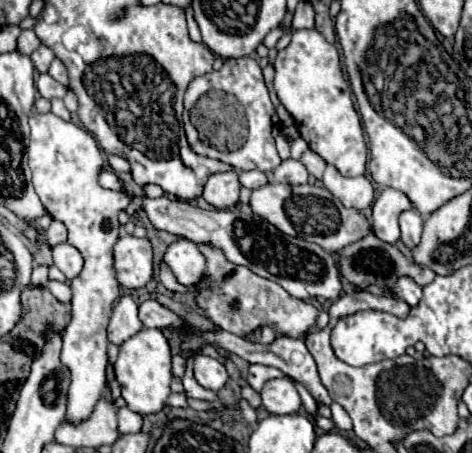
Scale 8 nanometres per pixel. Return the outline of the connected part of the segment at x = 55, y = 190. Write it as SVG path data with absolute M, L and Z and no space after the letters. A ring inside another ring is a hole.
M51 112L31 114L29 116L29 126L31 126L31 142L29 142L29 148L27 148L27 156L29 156L29 168L33 172L35 192L41 198L41 204L45 206L45 210L51 214L51 218L61 220L67 226L67 230L69 230L67 242L73 244L85 260L85 266L83 266L81 274L71 280L73 318L63 332L63 350L61 350L61 362L71 372L65 422L67 424L81 424L91 416L91 412L95 410L97 402L101 400L101 394L103 394L103 388L105 388L107 344L109 344L107 324L109 324L113 302L121 296L121 286L119 286L119 282L115 278L115 272L113 272L113 244L119 238L117 214L119 214L119 210L127 208L129 196L123 194L123 192L113 192L113 190L105 190L105 188L99 186L97 176L103 170L103 158L101 158L101 150L99 150L95 138L87 130L75 126L73 122L61 120Z

